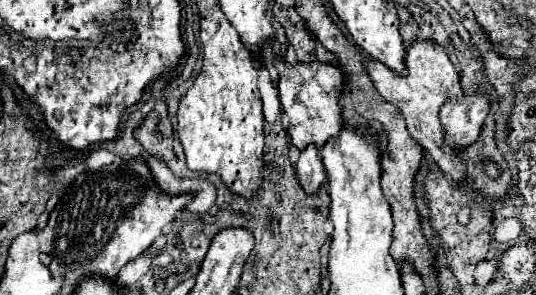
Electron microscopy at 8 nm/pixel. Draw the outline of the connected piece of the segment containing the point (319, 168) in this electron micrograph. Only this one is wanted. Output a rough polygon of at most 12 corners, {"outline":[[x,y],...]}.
{"outline":[[315,145],[301,149],[295,163],[299,183],[315,193],[325,183],[325,167]]}

